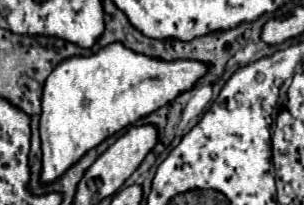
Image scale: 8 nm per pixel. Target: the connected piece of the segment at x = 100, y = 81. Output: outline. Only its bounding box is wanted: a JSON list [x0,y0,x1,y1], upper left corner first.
[39,43,209,183]

